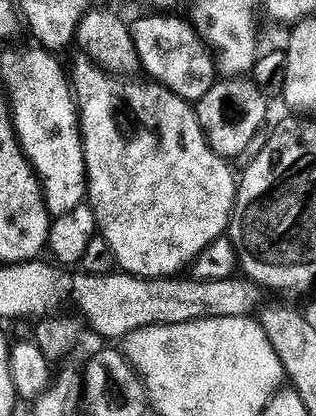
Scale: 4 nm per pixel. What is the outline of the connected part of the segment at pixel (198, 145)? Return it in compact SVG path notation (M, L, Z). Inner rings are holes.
M81 56L78 57L79 60L74 64L73 70L71 66L71 85L73 87L73 93L75 95L75 101L77 104L77 112L81 119L81 139L83 140L83 148L85 149L85 177L87 179L87 202L88 205L93 207L93 211L95 212L95 216L97 217L97 229L99 231L100 237L105 239L106 244L111 248L111 252L113 253L114 263L124 273L133 274L136 278L167 278L170 276L177 276L182 273L181 270L184 268L192 267L193 261L198 258L198 256L203 252L203 248L207 248L216 238L222 237L229 229L229 219L233 216L233 205L237 202L237 188L239 185L238 179L233 178L233 170L228 161L226 159L221 158L220 155L217 154L216 149L213 149L211 144L208 142L208 138L205 135L203 128L200 126L199 116L196 115L194 110L194 103L192 102L184 102L182 98L179 96L175 96L170 90L167 89L166 86L162 86L152 80L144 80L145 82L133 82L137 80L130 80L128 77L119 76L115 74L110 74L108 70L101 69L100 66L95 62L90 62L88 58Z

